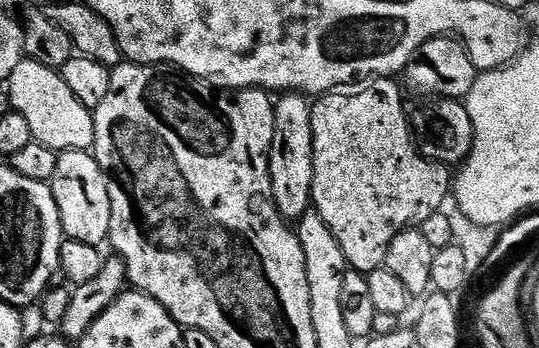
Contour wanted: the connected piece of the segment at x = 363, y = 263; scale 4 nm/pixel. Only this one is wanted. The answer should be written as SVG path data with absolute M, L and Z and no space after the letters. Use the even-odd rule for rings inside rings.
M376 79L371 82L372 85L369 87L369 89L360 89L357 91L357 93L348 93L352 91L333 91L331 93L325 93L323 96L319 98L313 104L312 107L312 130L314 131L314 187L312 188L312 204L314 206L315 212L320 213L322 215L322 219L325 221L326 224L330 227L332 231L334 231L334 237L338 239L338 243L342 247L342 251L346 255L346 259L348 260L349 266L355 272L362 273L362 274L370 274L373 273L376 269L381 268L381 266L384 265L384 260L386 259L386 255L388 254L388 248L390 247L390 243L392 240L398 236L401 231L403 231L406 228L415 226L417 223L422 223L426 219L430 219L430 215L434 215L435 213L441 212L445 208L444 206L444 200L449 200L450 197L450 190L453 188L454 185L454 177L453 174L450 172L449 166L447 165L441 165L439 161L431 161L427 155L425 155L423 152L420 153L418 150L416 150L417 142L414 140L414 129L413 126L410 124L410 117L408 121L408 113L406 110L404 110L404 97L402 94L400 94L400 89L398 86L395 85L395 80L392 79Z

